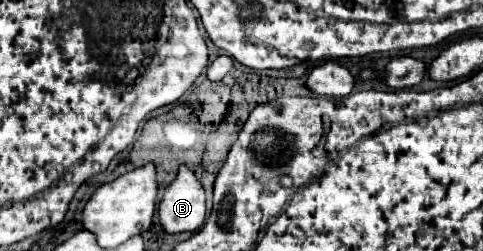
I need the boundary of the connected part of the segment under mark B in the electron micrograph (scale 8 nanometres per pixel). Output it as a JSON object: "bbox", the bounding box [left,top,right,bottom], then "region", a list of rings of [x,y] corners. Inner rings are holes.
{"bbox":[158,166,206,232],"region":[[[180,166],[178,176],[168,184],[160,204],[158,220],[164,232],[196,232],[204,224],[206,198],[200,180],[186,166]]]}

